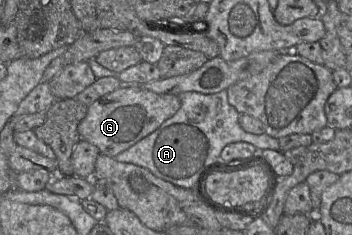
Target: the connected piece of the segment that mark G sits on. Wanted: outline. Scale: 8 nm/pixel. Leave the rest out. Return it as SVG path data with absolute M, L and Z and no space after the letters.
M121 86L88 106L85 118L78 125L78 134L80 140L95 145L100 154L114 158L154 132L175 115L180 106L178 95L156 94L140 86Z

